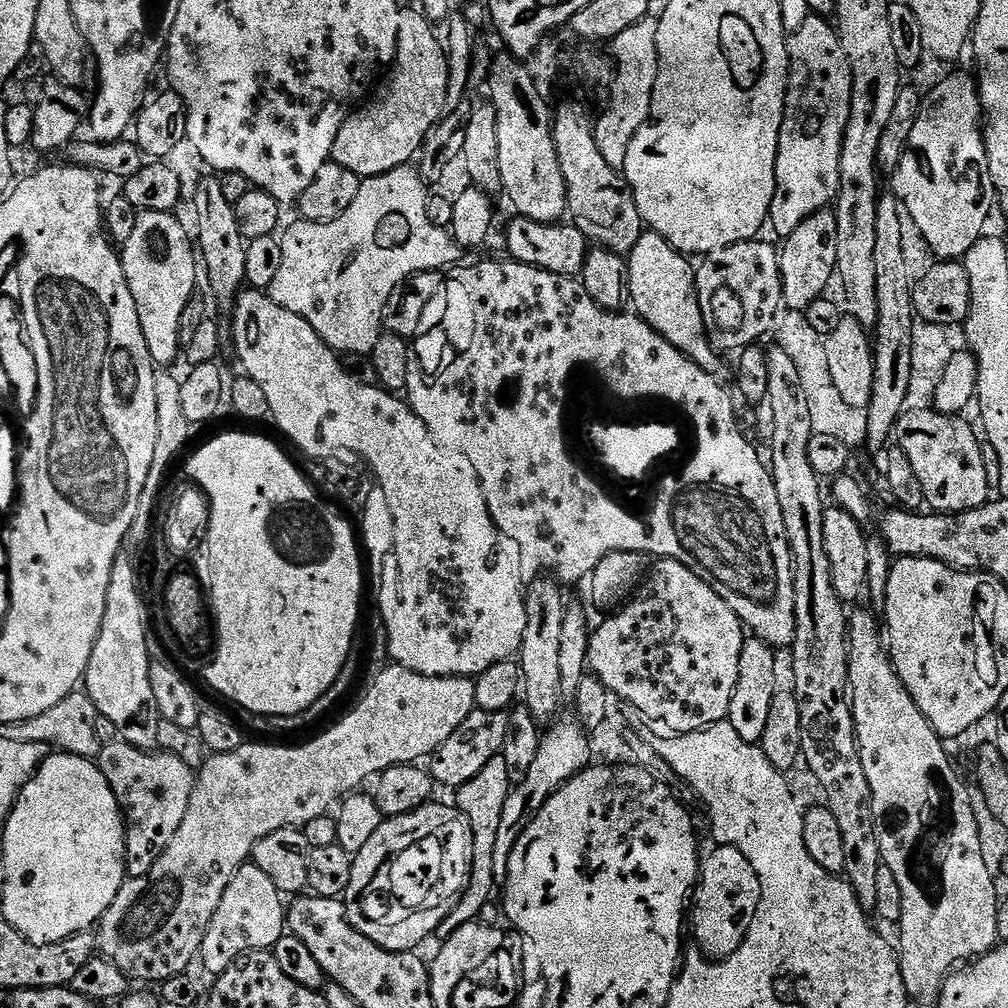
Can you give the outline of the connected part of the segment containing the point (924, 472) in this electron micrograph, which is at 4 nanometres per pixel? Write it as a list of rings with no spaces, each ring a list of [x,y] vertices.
[[[926,407],[913,412],[905,411],[896,421],[895,443],[906,454],[906,458],[910,458],[910,466],[914,466],[914,474],[918,474],[918,482],[922,482],[927,507],[936,514],[974,510],[987,504],[990,499],[986,462],[982,458],[981,437],[977,429],[975,432],[966,421],[960,419],[964,418],[959,415],[948,416],[944,412]]]

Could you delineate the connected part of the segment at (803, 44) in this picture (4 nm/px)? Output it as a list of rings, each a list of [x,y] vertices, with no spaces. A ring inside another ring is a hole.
[[[810,14],[798,30],[791,33],[788,42],[788,93],[784,99],[782,130],[778,138],[776,159],[776,189],[770,206],[770,228],[780,238],[789,236],[806,218],[815,212],[825,211],[835,201],[840,185],[842,142],[850,118],[852,101],[852,75],[846,54],[840,45],[835,27],[823,15]]]

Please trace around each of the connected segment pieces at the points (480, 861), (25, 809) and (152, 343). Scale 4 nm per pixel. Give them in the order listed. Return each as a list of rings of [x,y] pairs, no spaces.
[[[499,754],[491,758],[490,762],[486,762],[486,766],[483,766],[474,778],[470,778],[460,788],[455,789],[455,807],[459,808],[460,813],[467,818],[472,831],[472,862],[466,876],[464,893],[447,909],[448,917],[440,925],[438,923],[435,925],[434,936],[435,939],[438,938],[437,941],[446,941],[452,937],[454,930],[473,923],[479,917],[476,915],[487,906],[488,899],[492,896],[492,888],[497,887],[494,878],[494,846],[502,819],[502,806],[506,806],[506,798],[513,787],[510,770],[506,770],[506,758]]]
[[[57,751],[55,754],[49,754],[37,768],[28,781],[20,790],[20,796],[12,808],[6,822],[6,834],[2,838],[2,855],[6,858],[6,886],[2,890],[4,896],[3,920],[18,934],[25,936],[32,944],[53,944],[62,942],[79,932],[87,932],[99,920],[104,917],[105,910],[118,898],[118,890],[123,886],[126,879],[126,869],[124,859],[128,849],[128,841],[124,838],[124,813],[120,811],[120,803],[106,778],[102,774],[99,763],[93,762],[86,756],[72,756],[68,752]]]
[[[140,212],[138,218],[138,226],[134,226],[134,234],[130,234],[130,242],[122,245],[122,263],[124,265],[124,273],[126,274],[126,282],[130,286],[130,294],[134,294],[134,306],[138,306],[138,322],[142,322],[142,334],[146,334],[146,350],[150,350],[150,358],[152,363],[157,366],[172,366],[172,364],[182,352],[182,345],[178,338],[178,321],[182,319],[182,310],[186,310],[186,302],[190,302],[190,298],[197,291],[196,288],[196,264],[198,268],[198,256],[194,251],[194,240],[186,229],[180,225],[179,215],[170,212]]]

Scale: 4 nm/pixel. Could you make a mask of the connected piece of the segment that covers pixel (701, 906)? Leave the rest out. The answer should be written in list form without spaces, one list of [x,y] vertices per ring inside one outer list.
[[[721,844],[713,847],[713,852],[703,857],[698,883],[694,889],[694,904],[696,900],[696,909],[690,912],[690,932],[696,935],[695,943],[705,956],[713,960],[725,960],[746,938],[750,926],[754,922],[754,914],[758,914],[760,905],[760,883],[758,874],[754,874],[754,866],[750,866],[750,858],[742,854],[729,844]]]

